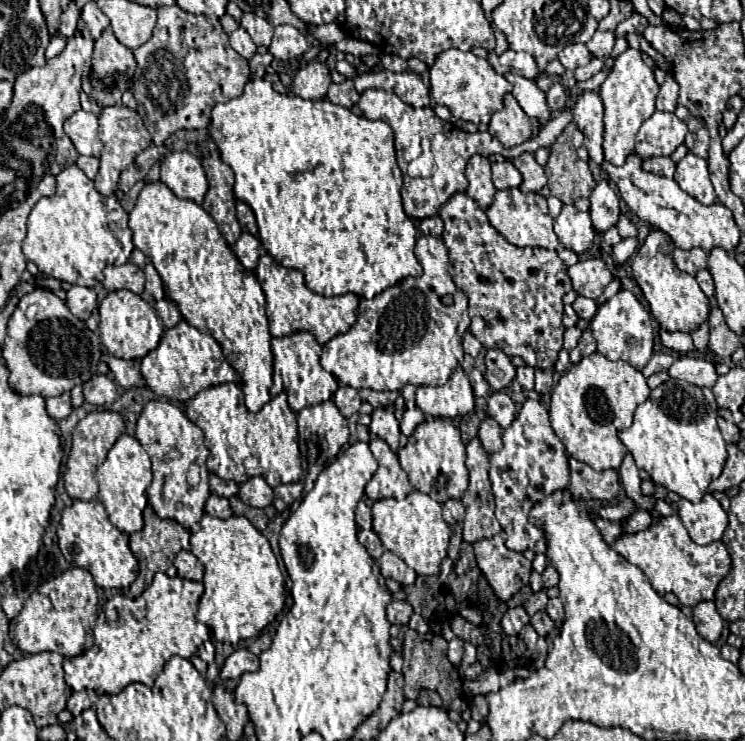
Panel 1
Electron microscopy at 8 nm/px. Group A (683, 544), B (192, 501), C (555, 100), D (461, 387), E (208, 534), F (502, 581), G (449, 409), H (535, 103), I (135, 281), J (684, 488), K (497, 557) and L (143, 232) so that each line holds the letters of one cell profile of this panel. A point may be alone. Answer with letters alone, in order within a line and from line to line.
A
B
C
D G
E
F K
H
I
J
L

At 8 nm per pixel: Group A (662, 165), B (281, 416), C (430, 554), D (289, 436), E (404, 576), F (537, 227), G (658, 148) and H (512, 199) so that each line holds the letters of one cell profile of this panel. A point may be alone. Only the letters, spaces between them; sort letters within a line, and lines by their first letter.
A
B D
C
E
F H
G

